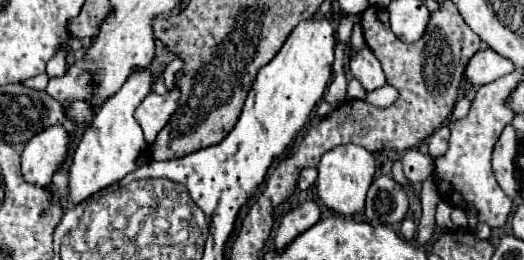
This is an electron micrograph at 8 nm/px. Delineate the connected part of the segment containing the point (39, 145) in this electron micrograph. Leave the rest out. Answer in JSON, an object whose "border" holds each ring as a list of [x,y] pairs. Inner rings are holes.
{"border":[[[55,124],[35,134],[21,154],[23,178],[37,186],[49,186],[51,178],[67,160],[69,136],[65,126]]]}

